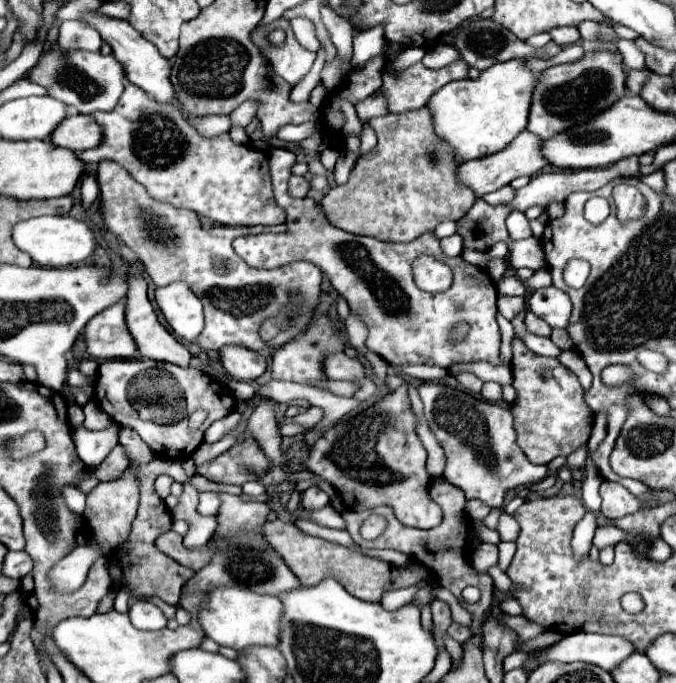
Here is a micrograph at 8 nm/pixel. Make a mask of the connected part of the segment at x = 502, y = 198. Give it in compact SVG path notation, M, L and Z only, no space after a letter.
M510 185L494 191L494 193L486 193L486 197L482 197L488 205L506 205L514 199L514 189Z

